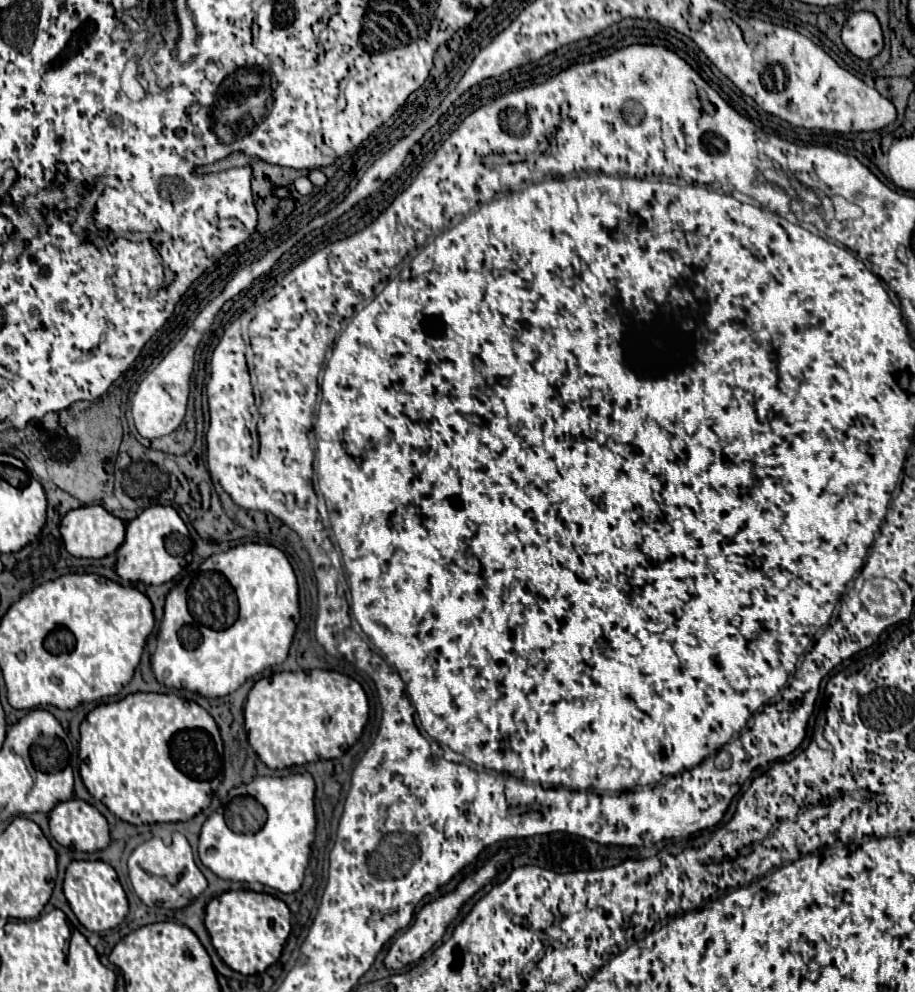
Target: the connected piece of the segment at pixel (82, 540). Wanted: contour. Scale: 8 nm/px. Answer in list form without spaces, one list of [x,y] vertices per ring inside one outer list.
[[[90,505],[90,507],[78,507],[74,511],[70,511],[60,525],[60,533],[62,533],[62,541],[66,545],[66,549],[74,555],[74,557],[86,557],[86,559],[100,559],[106,555],[116,553],[116,549],[124,543],[124,535],[126,535],[126,525],[122,519],[114,517],[112,513],[108,513],[104,507],[100,505]]]

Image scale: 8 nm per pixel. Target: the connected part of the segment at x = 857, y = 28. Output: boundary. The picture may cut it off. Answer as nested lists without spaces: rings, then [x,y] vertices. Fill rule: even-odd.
[[[868,11],[852,13],[842,27],[842,43],[860,59],[876,57],[884,47],[882,29],[876,15]]]

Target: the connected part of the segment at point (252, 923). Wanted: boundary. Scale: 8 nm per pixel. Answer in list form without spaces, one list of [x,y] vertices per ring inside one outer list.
[[[226,891],[214,897],[206,907],[204,923],[222,961],[242,975],[262,973],[278,961],[282,945],[292,929],[286,903],[268,893],[254,891]]]

